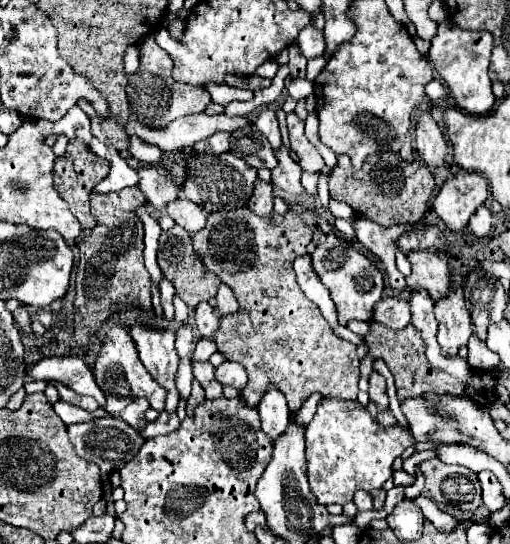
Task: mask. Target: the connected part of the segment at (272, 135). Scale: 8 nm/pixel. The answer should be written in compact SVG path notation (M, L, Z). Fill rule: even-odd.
M262 109L254 121L254 125L258 127L260 133L266 135L266 139L270 141L270 145L274 149L280 149L282 145L282 135L280 135L280 129L278 129L278 119L274 115L272 109Z

